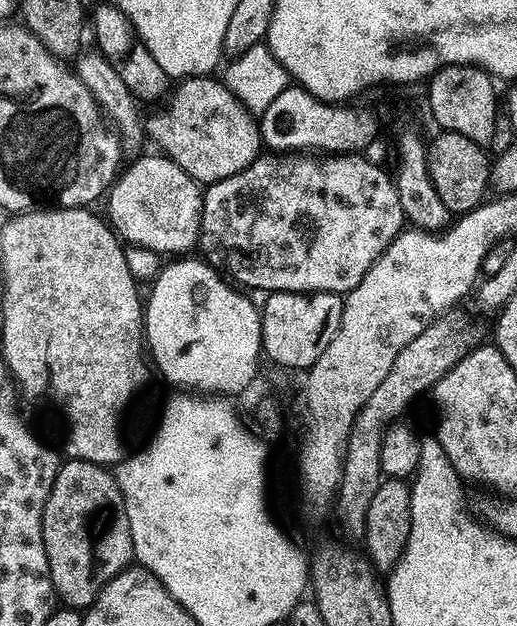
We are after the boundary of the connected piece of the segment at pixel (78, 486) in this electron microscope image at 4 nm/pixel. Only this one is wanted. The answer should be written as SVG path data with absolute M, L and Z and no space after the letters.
M66 458L59 465L58 475L42 509L42 531L55 595L69 609L85 610L111 579L134 562L132 528L128 524L128 512L118 479L107 467L97 466L88 460Z

